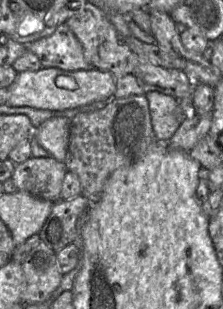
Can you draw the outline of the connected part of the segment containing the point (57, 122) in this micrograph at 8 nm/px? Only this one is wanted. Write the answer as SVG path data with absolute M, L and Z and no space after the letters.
M53 117L36 128L35 138L49 153L49 157L63 162L68 150L70 120L65 117Z

